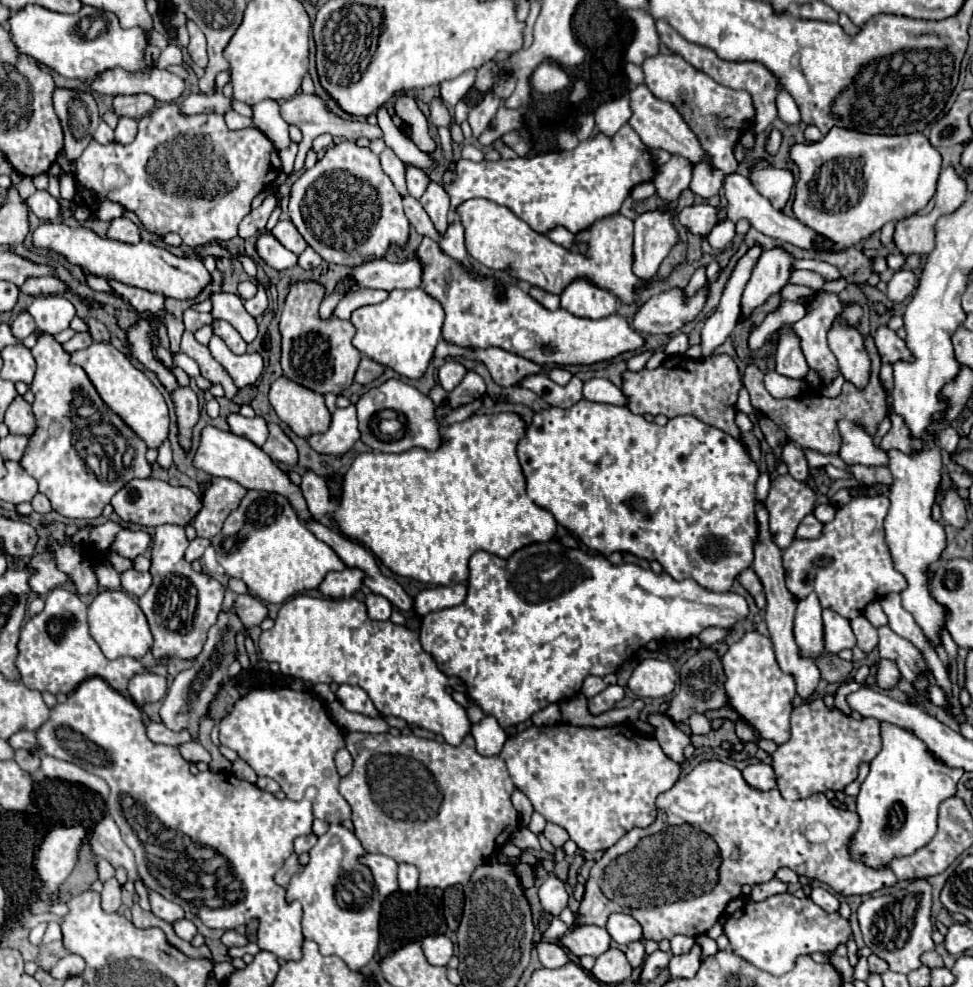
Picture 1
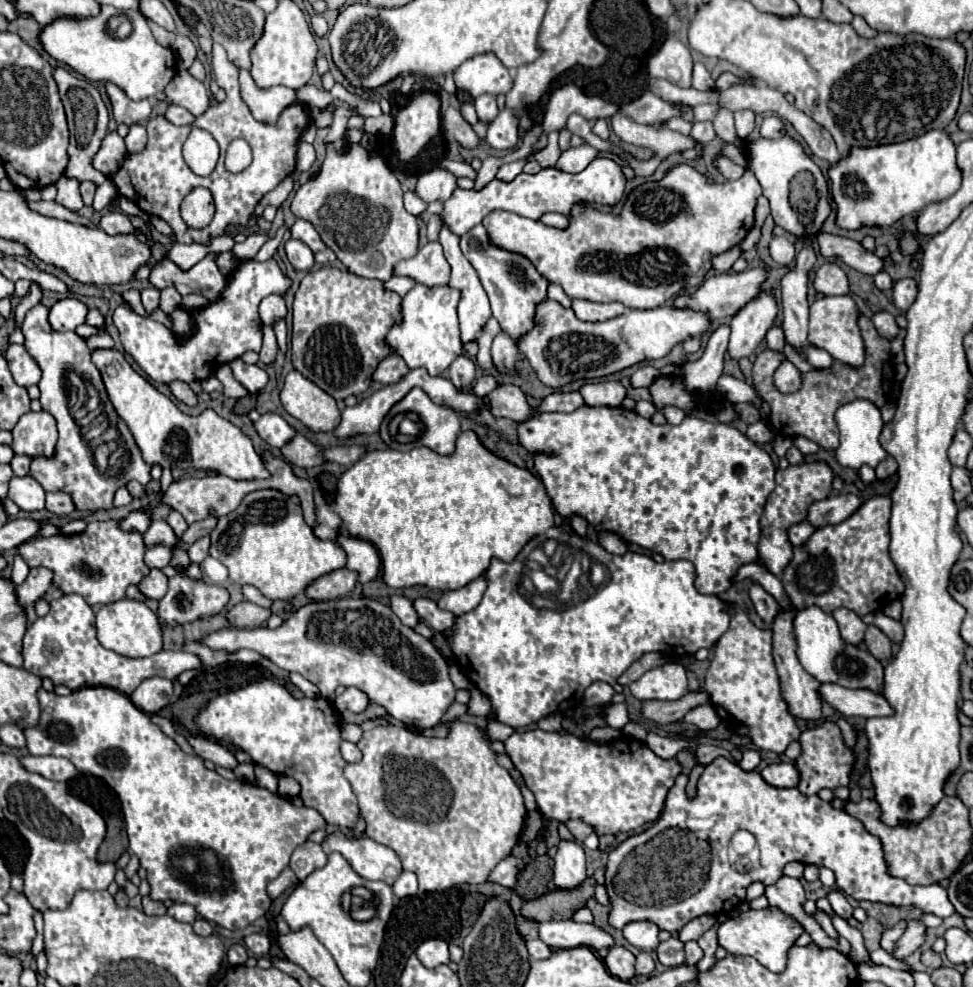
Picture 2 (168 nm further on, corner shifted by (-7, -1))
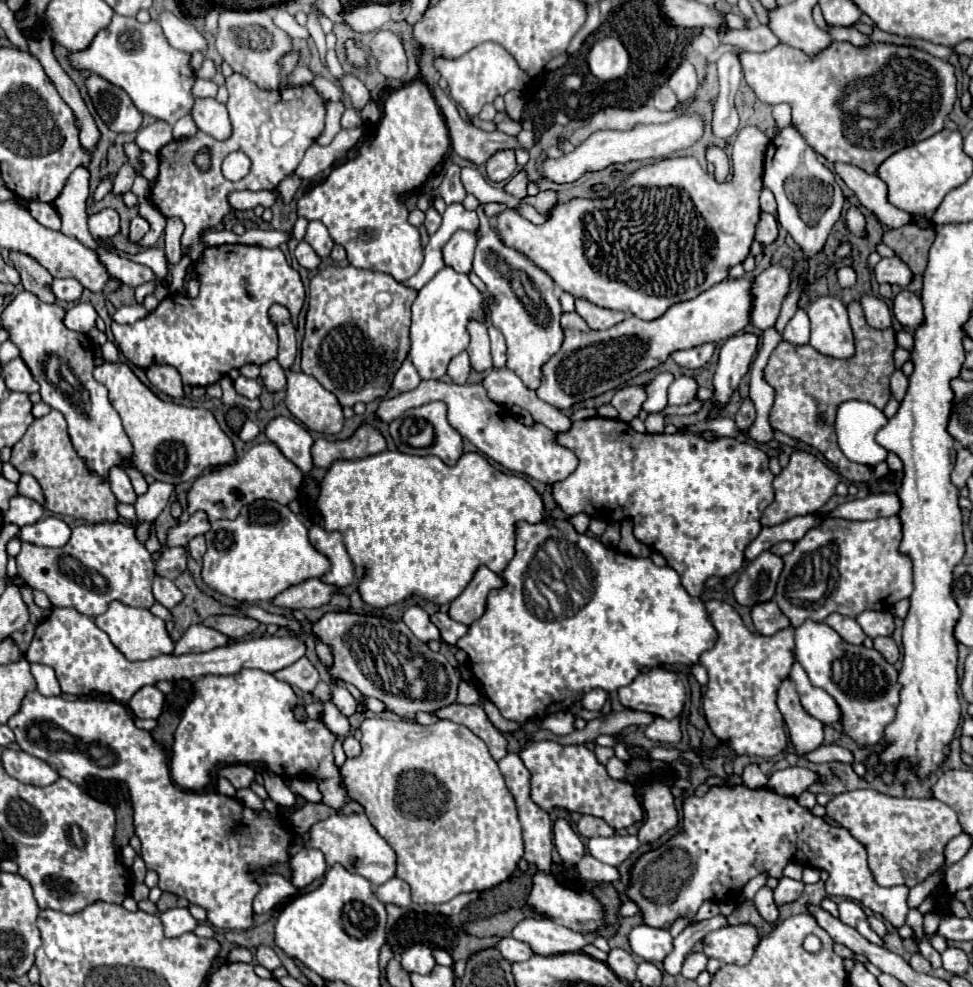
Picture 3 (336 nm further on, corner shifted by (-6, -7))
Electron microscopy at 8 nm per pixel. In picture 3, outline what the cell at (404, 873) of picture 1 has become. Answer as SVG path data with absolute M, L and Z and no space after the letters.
M392 878L388 882L384 882L382 886L374 888L376 896L380 896L380 900L384 904L394 904L400 908L408 908L412 904L412 896L410 896L410 886L408 882L400 880L400 878Z

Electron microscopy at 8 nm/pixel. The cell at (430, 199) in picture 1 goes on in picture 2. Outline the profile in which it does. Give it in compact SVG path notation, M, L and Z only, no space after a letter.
M443 224L439 242L443 244L445 256L451 264L451 280L449 286L461 290L459 300L459 322L461 322L461 340L463 342L477 342L483 326L491 318L491 308L487 294L477 278L477 272L463 256L459 248L459 236L451 234L449 228Z

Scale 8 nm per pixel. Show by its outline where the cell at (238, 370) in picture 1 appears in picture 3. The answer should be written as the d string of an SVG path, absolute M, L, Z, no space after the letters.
M238 376L234 380L234 386L236 386L236 392L246 396L246 398L258 398L260 392L262 392L262 386L258 384L258 380L252 380L252 378L246 378L246 376Z

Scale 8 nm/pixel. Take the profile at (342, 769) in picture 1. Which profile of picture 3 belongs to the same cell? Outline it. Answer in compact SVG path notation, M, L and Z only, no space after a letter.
M352 734L344 738L344 752L346 752L348 758L356 758L356 756L360 756L360 742L358 742Z

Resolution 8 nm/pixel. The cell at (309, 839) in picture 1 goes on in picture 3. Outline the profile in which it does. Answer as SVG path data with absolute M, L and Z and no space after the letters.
M304 848L290 858L290 870L292 870L292 884L296 888L306 888L308 884L324 876L326 872L324 854L316 848Z

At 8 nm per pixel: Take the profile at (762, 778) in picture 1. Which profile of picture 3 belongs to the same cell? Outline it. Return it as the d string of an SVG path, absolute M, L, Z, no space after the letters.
M794 766L794 768L784 768L784 770L774 772L768 780L768 788L774 790L776 794L798 798L816 780L818 780L818 776L812 770Z

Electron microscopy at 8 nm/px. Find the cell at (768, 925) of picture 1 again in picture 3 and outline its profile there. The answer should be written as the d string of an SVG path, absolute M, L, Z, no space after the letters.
M754 924L724 926L704 936L704 954L726 964L748 964L762 940L762 932Z

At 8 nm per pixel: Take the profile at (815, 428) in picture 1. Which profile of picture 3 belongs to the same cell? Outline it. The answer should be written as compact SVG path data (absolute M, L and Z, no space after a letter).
M858 302L848 304L850 326L856 340L856 354L848 360L838 360L832 356L824 356L816 352L810 344L792 346L782 340L764 368L764 380L774 388L774 404L770 410L770 426L782 434L788 434L804 444L810 444L818 452L824 454L828 462L832 462L838 472L852 482L868 482L872 478L872 468L850 462L836 444L834 434L834 416L836 408L848 400L864 400L874 404L876 408L884 408L890 400L890 376L894 372L892 352L896 348L896 332L870 328L864 320L862 306Z

